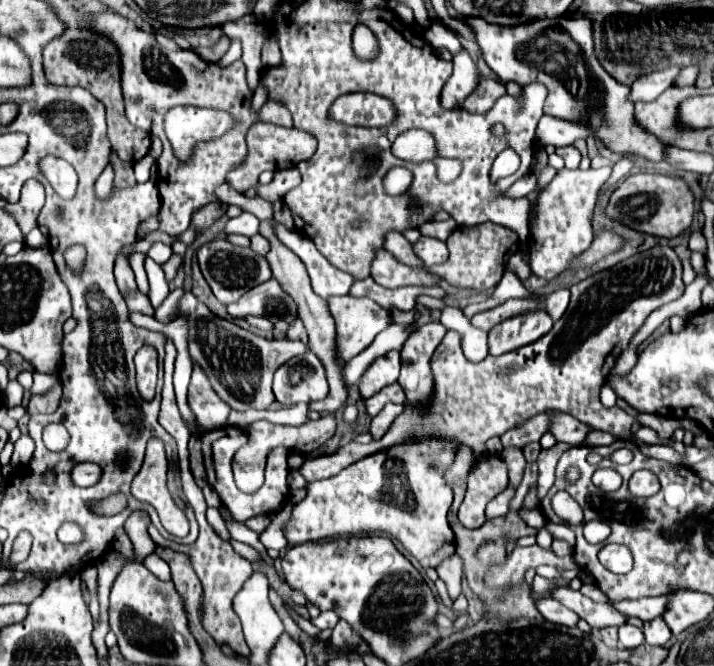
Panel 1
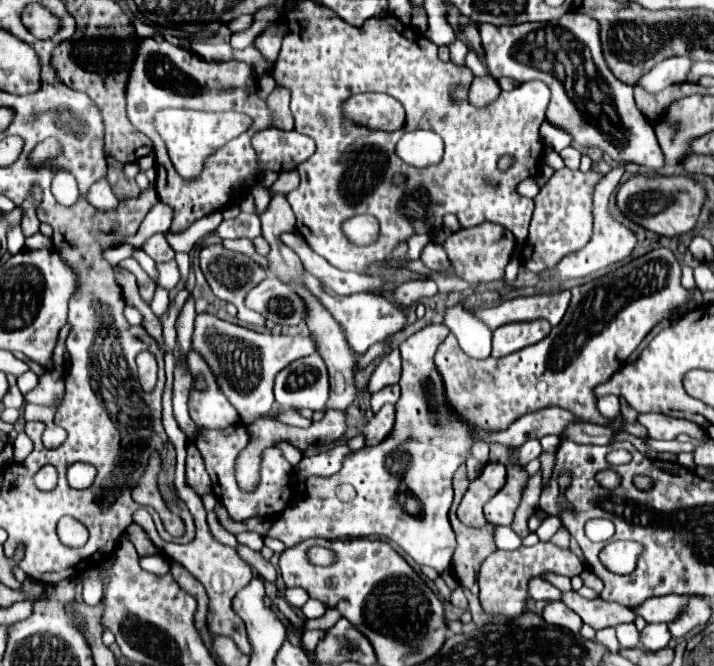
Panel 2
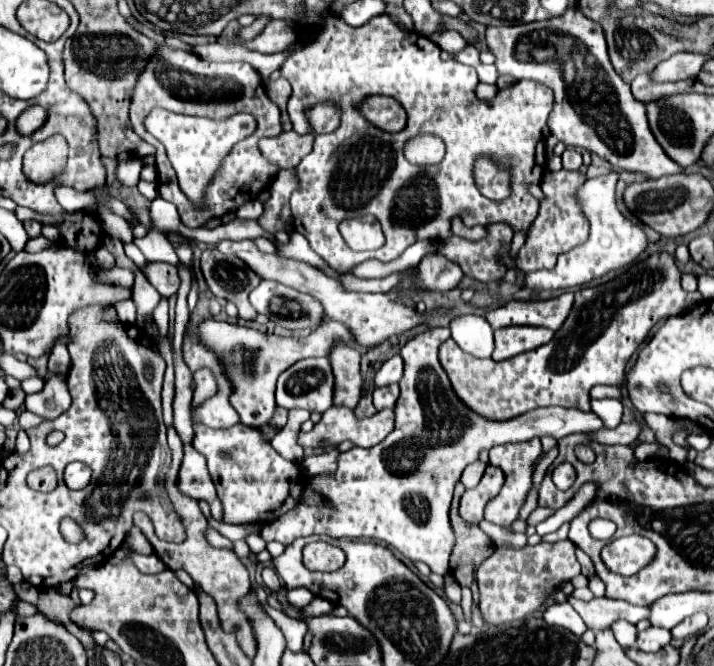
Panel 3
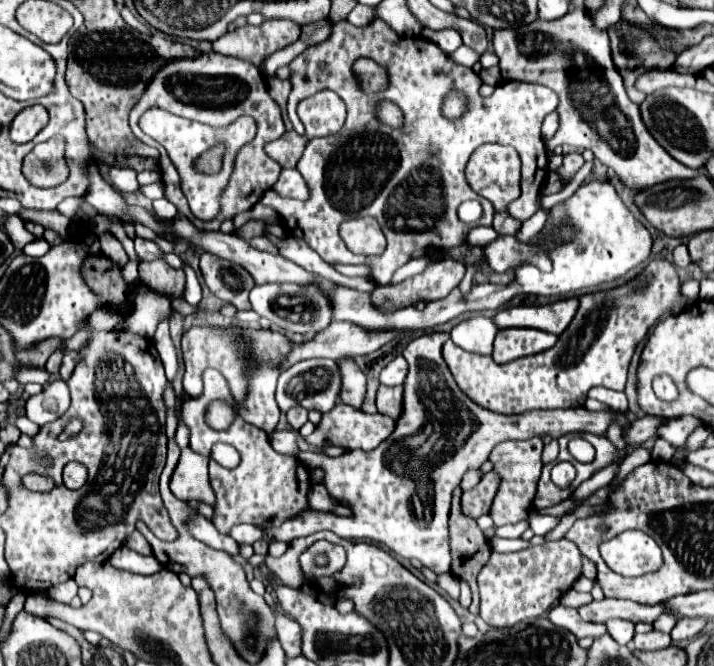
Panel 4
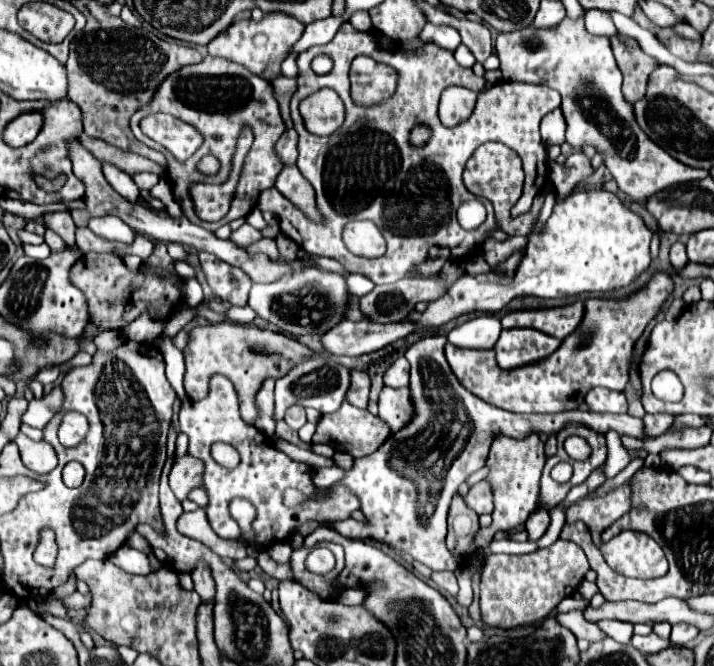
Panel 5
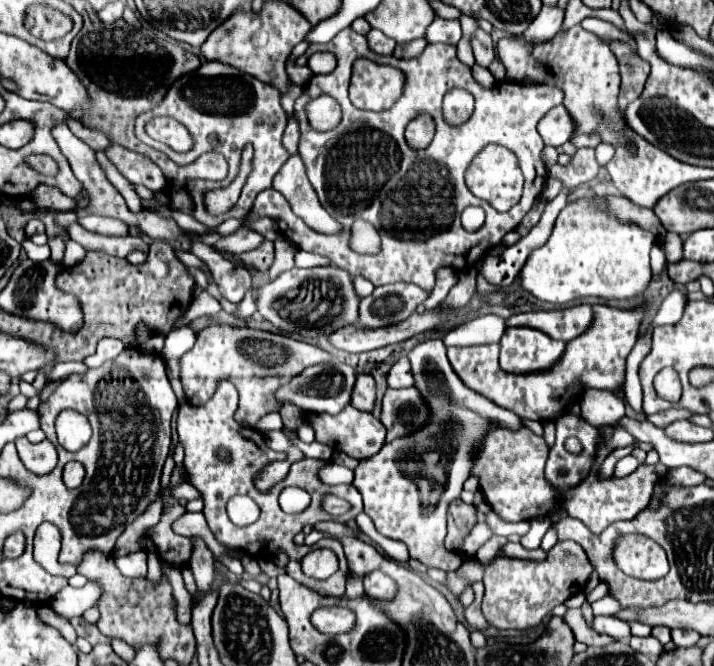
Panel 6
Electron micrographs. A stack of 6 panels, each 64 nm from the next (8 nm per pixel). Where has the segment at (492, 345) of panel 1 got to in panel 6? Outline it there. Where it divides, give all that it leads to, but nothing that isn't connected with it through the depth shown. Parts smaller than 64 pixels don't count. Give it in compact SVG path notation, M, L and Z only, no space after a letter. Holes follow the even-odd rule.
M506 328L502 340L500 340L500 366L508 372L534 372L548 368L564 354L566 342L554 340L548 334L534 330L534 328Z

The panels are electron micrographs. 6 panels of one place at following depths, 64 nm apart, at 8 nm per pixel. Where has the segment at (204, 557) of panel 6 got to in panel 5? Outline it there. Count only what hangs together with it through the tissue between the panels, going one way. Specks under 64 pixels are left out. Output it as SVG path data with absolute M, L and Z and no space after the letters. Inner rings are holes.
M198 564L198 568L192 572L194 580L194 590L200 594L202 602L212 602L214 600L214 580L210 574L210 568L206 564Z

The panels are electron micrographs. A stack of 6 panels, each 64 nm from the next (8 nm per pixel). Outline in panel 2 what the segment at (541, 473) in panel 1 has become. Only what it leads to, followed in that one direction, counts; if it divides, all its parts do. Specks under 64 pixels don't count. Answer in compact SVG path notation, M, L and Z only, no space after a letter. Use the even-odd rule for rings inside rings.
M542 453L540 455L540 469L542 470L542 485L548 486L548 482L552 477L552 470L555 462L556 453Z

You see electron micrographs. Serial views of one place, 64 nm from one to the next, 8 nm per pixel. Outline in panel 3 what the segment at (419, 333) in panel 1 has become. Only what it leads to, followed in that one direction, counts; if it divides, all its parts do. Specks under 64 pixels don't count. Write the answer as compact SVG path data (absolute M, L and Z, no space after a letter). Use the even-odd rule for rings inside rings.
M430 328L414 338L410 338L402 350L400 356L404 360L404 376L400 380L400 398L396 400L396 426L394 430L382 440L380 444L372 448L352 448L348 452L342 452L338 458L338 470L332 474L320 474L312 476L308 480L308 486L318 492L326 502L332 506L306 506L298 504L292 508L292 512L286 512L280 516L280 520L274 520L272 524L264 526L260 530L260 536L266 542L282 542L284 546L292 544L296 538L302 536L312 536L312 534L326 534L330 538L370 538L376 542L384 542L400 550L406 558L414 562L424 562L430 566L434 574L448 574L448 560L450 552L454 548L454 532L450 528L448 520L448 510L452 502L452 490L456 482L460 480L462 470L478 460L478 454L482 448L492 448L496 444L512 444L512 442L526 442L532 440L534 436L552 436L556 440L574 434L574 432L596 432L604 424L594 412L580 412L574 408L560 408L560 406L550 406L550 408L536 408L532 412L520 414L512 420L504 422L494 422L486 420L478 414L474 414L470 408L466 408L454 394L450 380L444 372L444 368L438 362L438 348L444 340L450 338L450 328ZM420 448L422 458L416 468L412 468L412 450Z

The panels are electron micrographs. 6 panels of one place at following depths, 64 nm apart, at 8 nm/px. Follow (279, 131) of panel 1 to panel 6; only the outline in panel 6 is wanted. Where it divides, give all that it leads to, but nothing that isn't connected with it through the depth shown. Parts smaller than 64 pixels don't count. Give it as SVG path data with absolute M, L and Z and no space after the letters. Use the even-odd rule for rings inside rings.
M292 118L284 130L284 136L282 136L282 144L284 148L288 150L290 156L294 156L298 152L298 140L300 140L300 132L298 132L298 124L296 120Z

